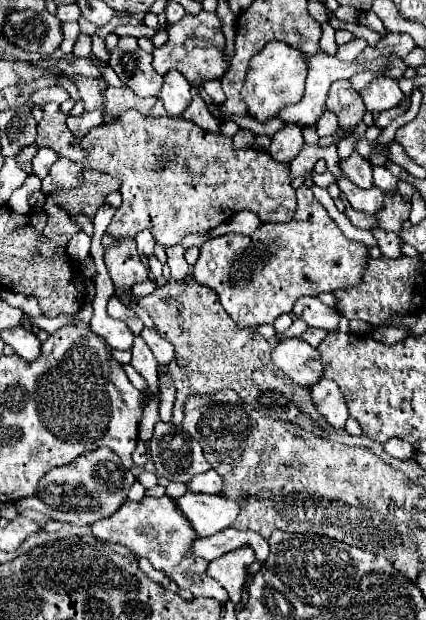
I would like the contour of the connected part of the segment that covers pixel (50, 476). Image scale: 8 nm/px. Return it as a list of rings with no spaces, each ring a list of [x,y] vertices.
[[[98,448],[94,452],[84,452],[68,466],[50,470],[40,480],[36,492],[18,502],[18,512],[22,512],[24,508],[32,508],[60,522],[70,522],[78,526],[94,524],[116,512],[116,508],[126,500],[134,480],[136,478],[132,476],[132,472],[122,466],[120,458],[112,450]]]

